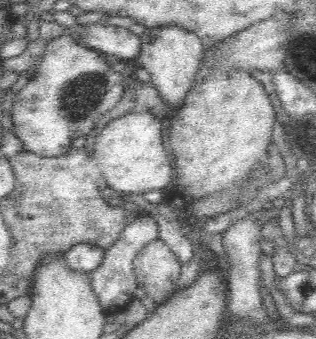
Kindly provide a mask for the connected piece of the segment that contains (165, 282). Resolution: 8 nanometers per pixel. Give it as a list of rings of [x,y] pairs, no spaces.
[[[158,236],[145,244],[134,257],[133,273],[137,286],[144,286],[146,296],[160,306],[168,300],[168,293],[175,292],[182,265],[170,247]]]

